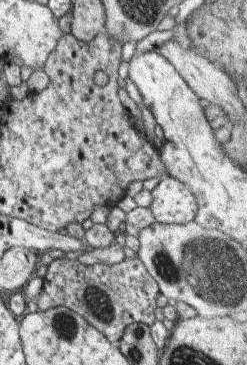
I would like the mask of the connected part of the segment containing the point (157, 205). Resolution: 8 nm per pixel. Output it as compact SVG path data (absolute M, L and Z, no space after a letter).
M171 175L164 176L151 192L155 222L186 224L196 218L198 207L193 192Z

